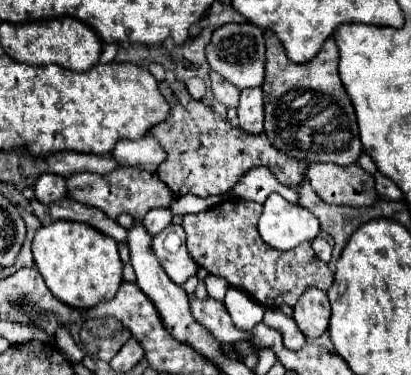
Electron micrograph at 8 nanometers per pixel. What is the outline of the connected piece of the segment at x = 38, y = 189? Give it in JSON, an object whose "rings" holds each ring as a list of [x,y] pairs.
{"rings":[[[49,172],[39,174],[31,188],[35,192],[35,198],[41,200],[43,204],[49,204],[51,200],[57,200],[59,196],[65,196],[65,192],[67,192],[65,184],[63,184],[63,176],[49,174]]]}

